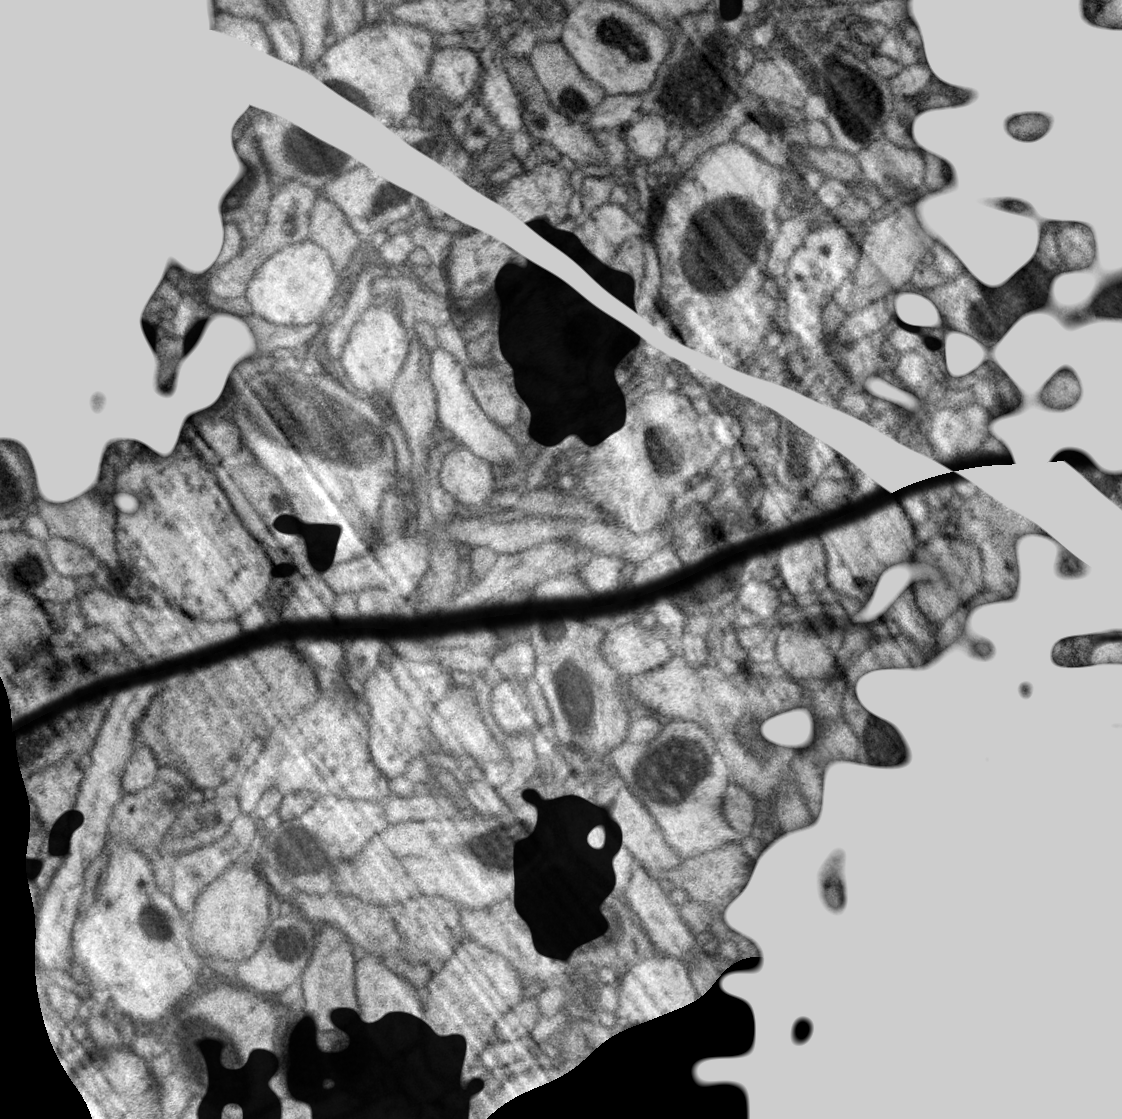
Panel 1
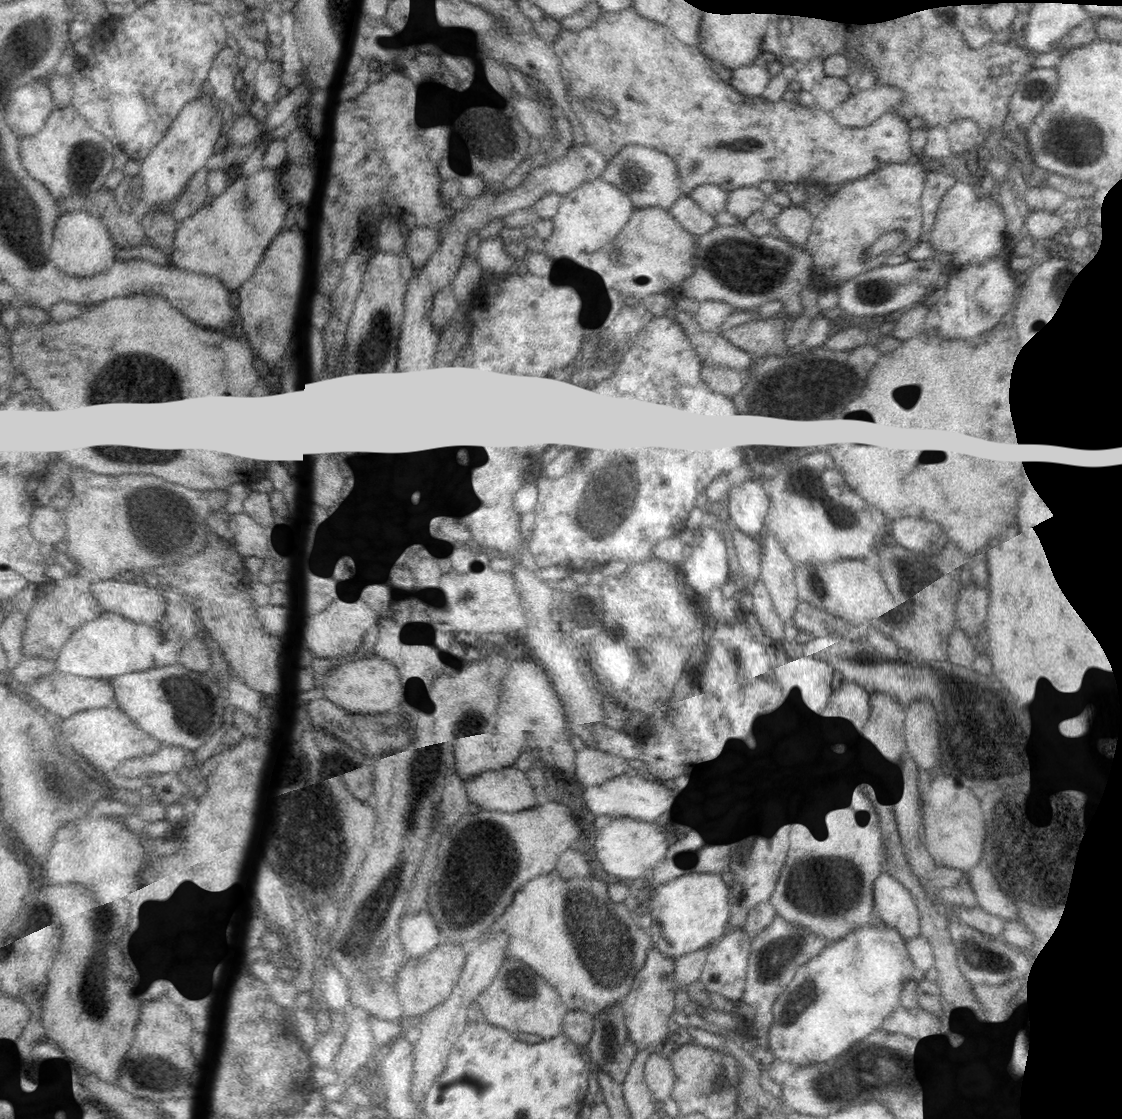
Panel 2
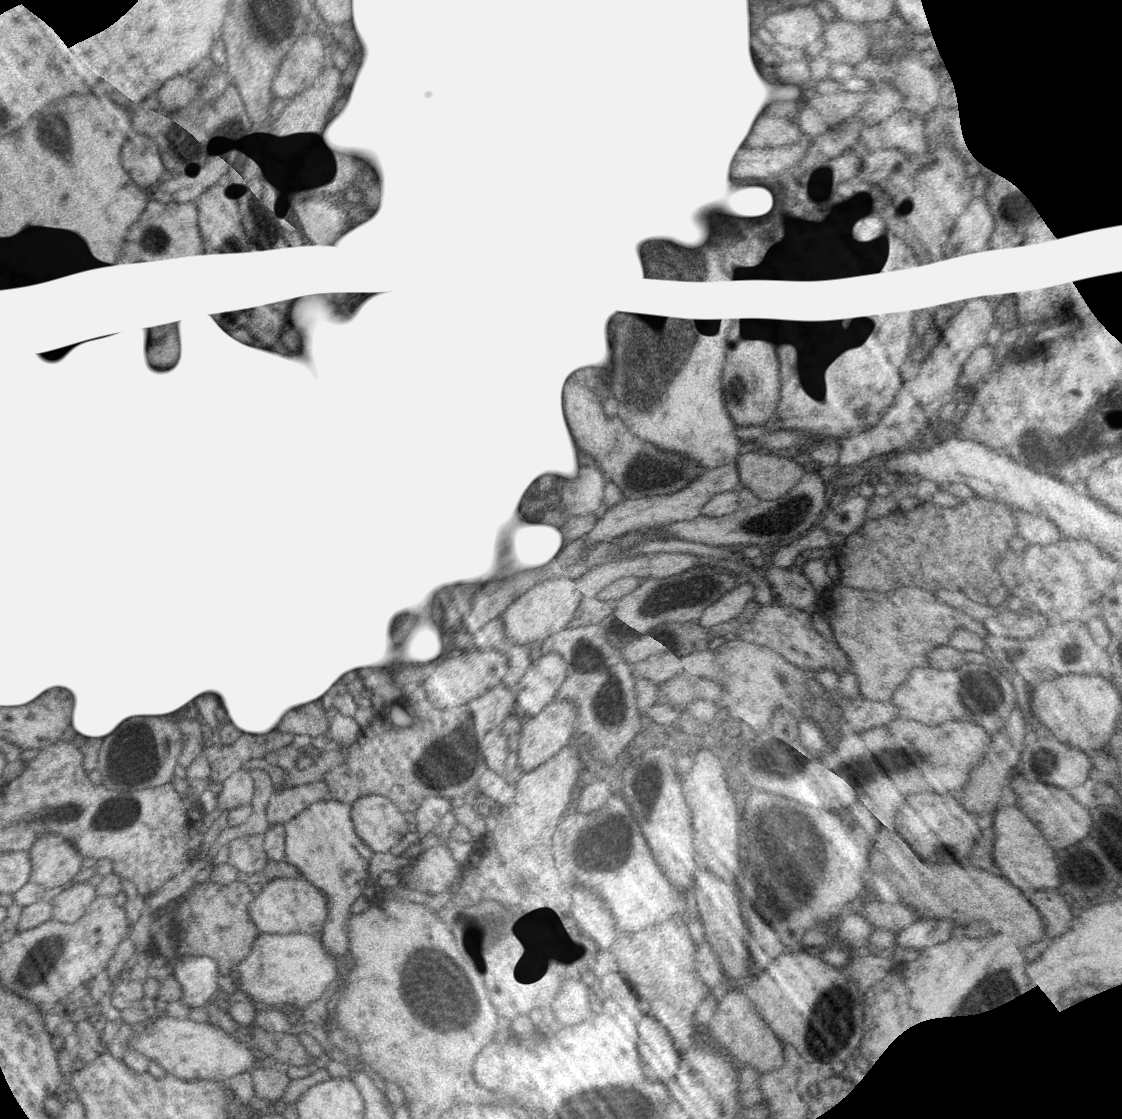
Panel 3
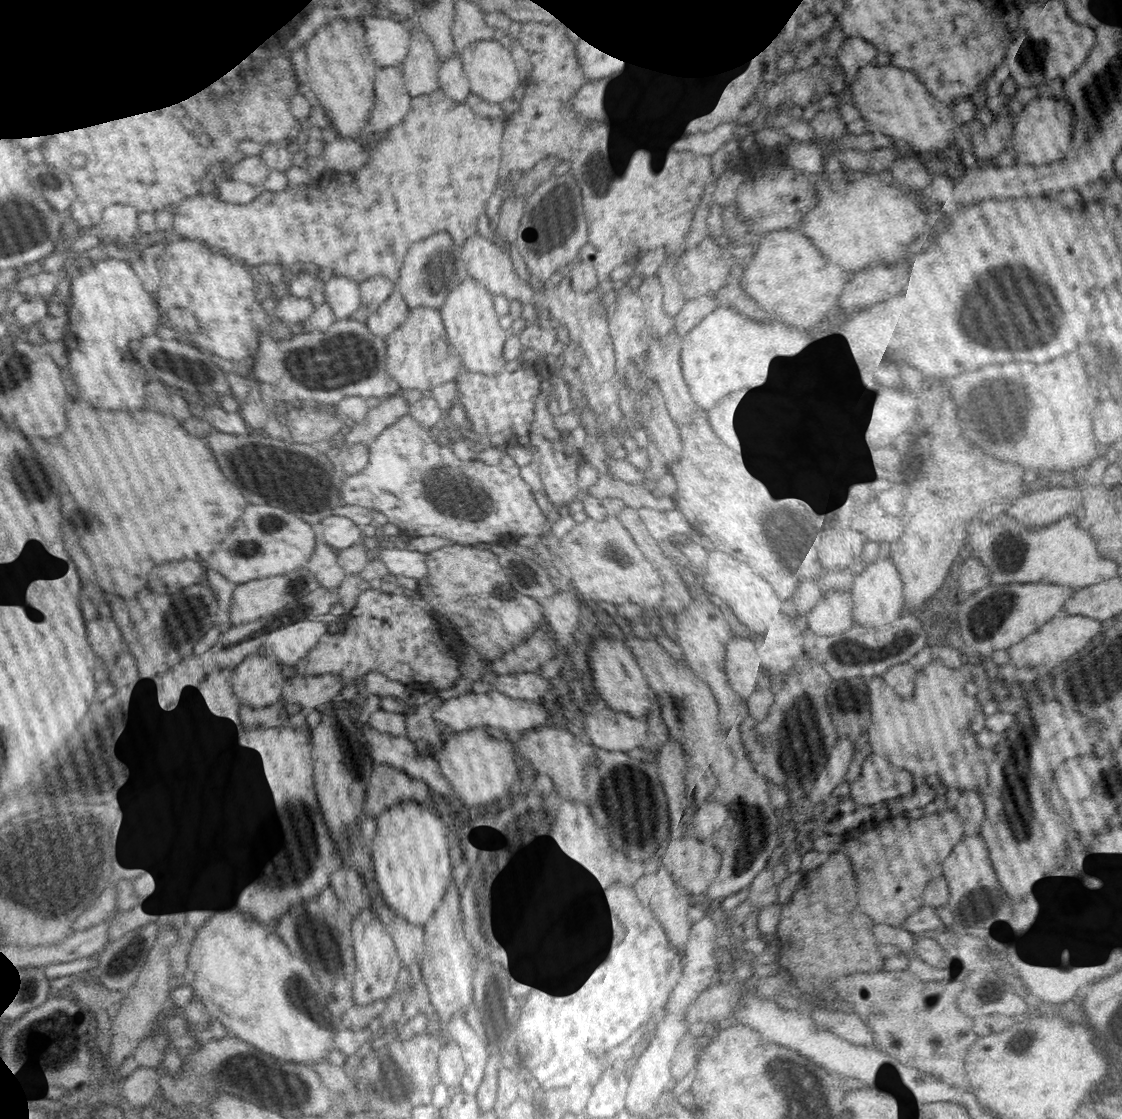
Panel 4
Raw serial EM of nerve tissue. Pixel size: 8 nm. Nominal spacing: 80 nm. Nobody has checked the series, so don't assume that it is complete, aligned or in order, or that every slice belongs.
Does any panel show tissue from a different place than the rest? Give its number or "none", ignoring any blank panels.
none

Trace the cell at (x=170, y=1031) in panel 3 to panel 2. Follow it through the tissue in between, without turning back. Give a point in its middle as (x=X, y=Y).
(x=186, y=148)

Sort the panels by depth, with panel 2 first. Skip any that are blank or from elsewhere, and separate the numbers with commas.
2, 4, 3, 1

